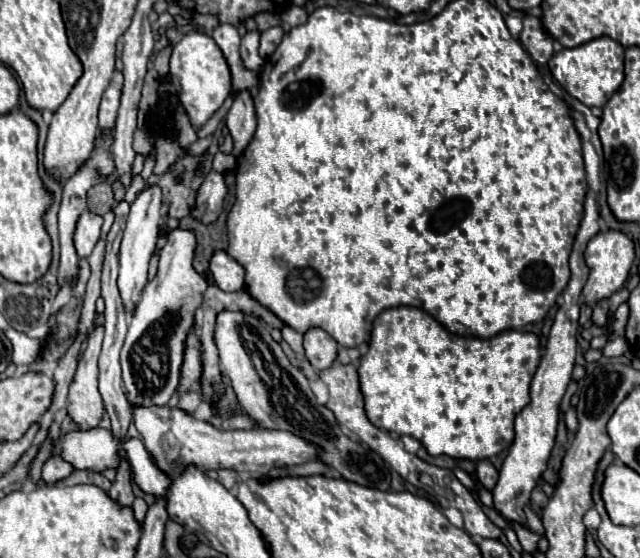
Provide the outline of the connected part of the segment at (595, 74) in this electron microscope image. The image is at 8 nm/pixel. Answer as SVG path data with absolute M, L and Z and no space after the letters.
M599 37L573 49L563 49L551 57L549 69L561 87L587 107L603 107L623 83L623 47L611 37Z

